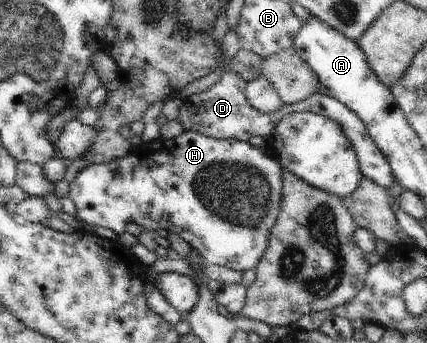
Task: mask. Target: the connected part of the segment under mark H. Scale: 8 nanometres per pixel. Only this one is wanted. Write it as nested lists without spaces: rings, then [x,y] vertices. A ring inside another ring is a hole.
[[[191,129],[175,139],[160,137],[131,149],[123,159],[89,164],[77,173],[68,193],[75,205],[77,221],[109,229],[117,235],[126,232],[127,223],[137,223],[143,230],[164,229],[177,233],[209,265],[216,264],[241,273],[257,267],[267,249],[281,206],[283,173],[273,155],[250,142],[214,139]]]

